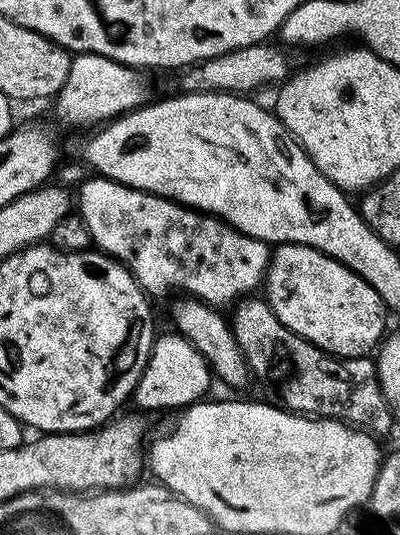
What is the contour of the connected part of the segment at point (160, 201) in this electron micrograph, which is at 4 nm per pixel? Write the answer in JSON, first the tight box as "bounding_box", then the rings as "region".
{"bounding_box":[75,175,270,306],"region":[[[94,175],[76,189],[75,208],[87,226],[94,245],[105,255],[121,261],[150,297],[165,296],[174,288],[177,294],[202,300],[210,306],[232,305],[238,298],[248,297],[264,285],[265,273],[269,270],[270,245],[243,234],[226,220],[210,216],[207,212],[198,212],[178,200],[169,200],[165,196],[156,196]]]}

